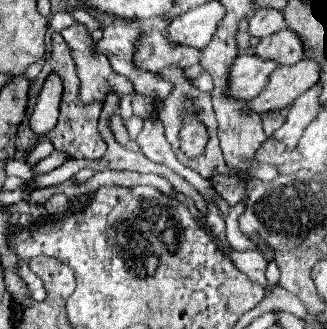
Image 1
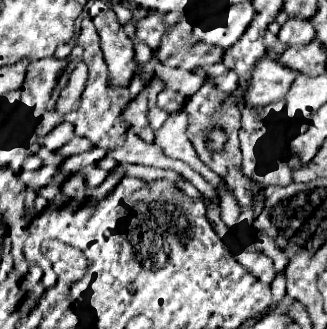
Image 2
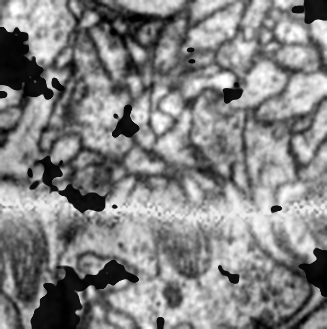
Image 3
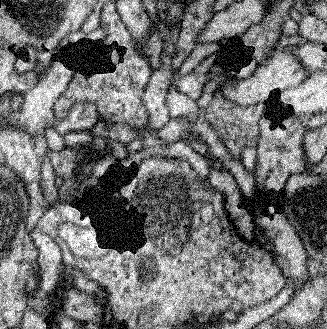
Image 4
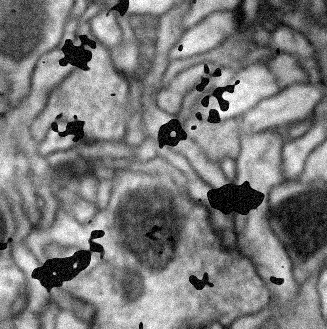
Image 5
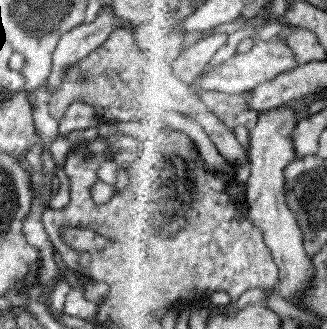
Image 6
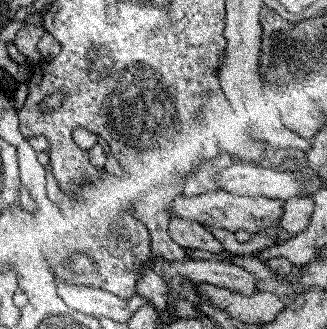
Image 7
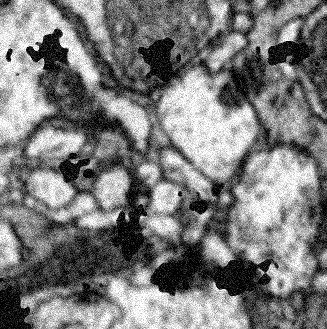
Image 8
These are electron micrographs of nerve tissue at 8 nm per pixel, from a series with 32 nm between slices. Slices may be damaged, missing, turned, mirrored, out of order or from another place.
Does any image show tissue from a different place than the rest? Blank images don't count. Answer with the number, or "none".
8

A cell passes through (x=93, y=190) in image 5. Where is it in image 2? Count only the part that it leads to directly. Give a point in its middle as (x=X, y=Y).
(x=75, y=188)

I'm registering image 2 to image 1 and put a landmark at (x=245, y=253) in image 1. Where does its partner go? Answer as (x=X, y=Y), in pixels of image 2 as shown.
(x=255, y=256)

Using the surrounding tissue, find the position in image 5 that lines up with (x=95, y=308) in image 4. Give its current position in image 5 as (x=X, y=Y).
(x=82, y=327)

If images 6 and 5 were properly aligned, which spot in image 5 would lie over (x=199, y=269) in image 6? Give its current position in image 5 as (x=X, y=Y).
(x=190, y=299)

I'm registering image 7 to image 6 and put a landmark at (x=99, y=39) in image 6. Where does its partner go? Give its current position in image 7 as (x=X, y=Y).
(x=107, y=297)

